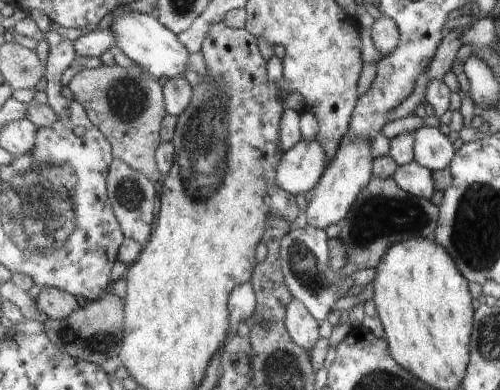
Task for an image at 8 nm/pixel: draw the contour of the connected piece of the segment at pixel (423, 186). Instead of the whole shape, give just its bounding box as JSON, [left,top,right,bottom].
[392,161,436,201]

